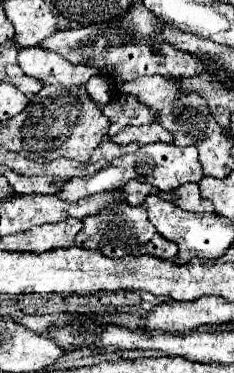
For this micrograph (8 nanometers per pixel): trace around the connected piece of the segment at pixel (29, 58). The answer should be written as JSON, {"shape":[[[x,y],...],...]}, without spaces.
{"shape":[[[41,46],[33,48],[21,48],[17,54],[19,66],[27,76],[37,78],[43,82],[43,86],[83,86],[91,76],[101,74],[101,68],[89,68],[89,66],[75,66],[61,58],[55,52],[43,50]]]}

